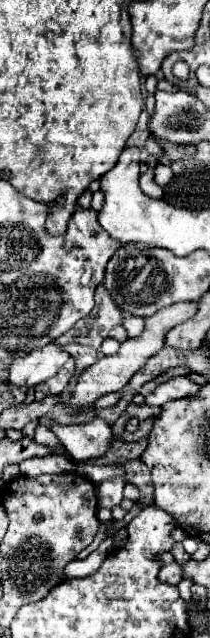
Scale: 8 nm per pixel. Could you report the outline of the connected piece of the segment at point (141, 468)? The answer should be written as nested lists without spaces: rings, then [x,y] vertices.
[[[140,458],[128,460],[124,463],[126,470],[126,482],[140,488],[140,496],[144,498],[144,506],[150,504],[148,498],[152,498],[152,480],[148,467]]]

